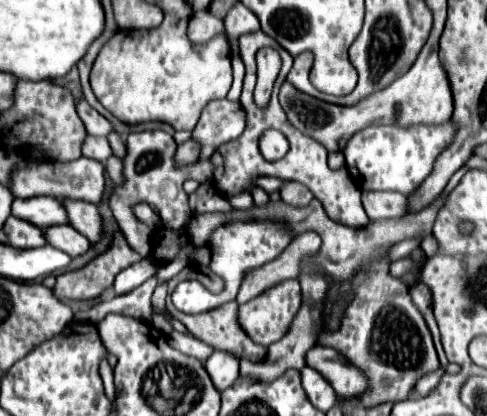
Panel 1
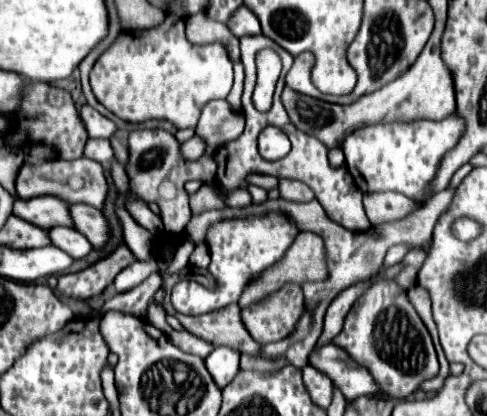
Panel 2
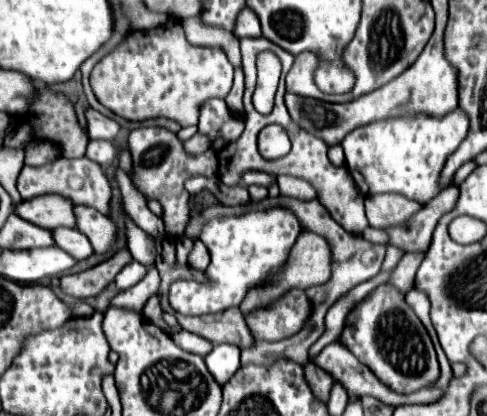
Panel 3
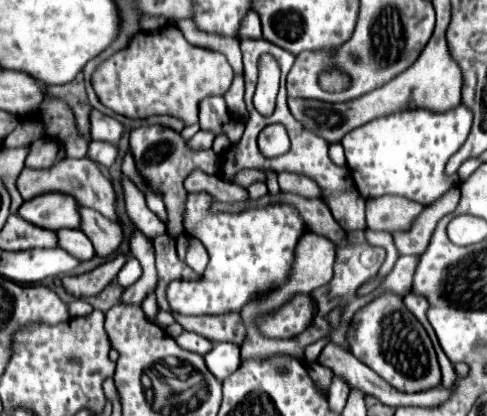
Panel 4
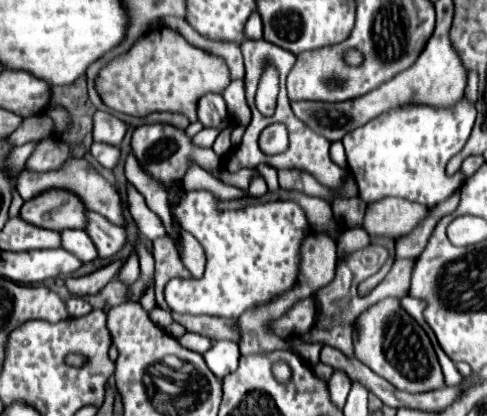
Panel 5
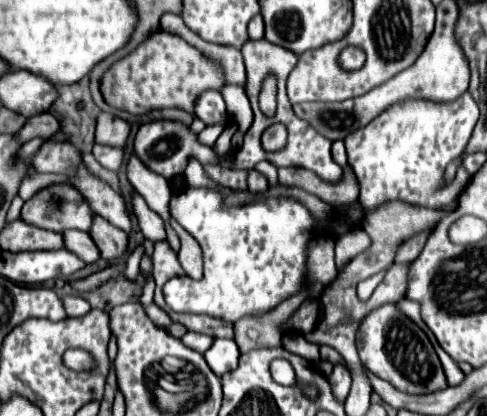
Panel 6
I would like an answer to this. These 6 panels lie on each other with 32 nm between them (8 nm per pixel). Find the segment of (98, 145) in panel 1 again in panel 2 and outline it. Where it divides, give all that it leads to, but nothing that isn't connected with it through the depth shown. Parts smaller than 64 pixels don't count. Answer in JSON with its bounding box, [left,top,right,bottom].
[84,140,114,166]

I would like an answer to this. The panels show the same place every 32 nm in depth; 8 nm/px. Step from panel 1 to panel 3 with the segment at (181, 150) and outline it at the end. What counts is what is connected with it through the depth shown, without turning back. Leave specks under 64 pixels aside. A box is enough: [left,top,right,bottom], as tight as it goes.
[184,134,212,154]

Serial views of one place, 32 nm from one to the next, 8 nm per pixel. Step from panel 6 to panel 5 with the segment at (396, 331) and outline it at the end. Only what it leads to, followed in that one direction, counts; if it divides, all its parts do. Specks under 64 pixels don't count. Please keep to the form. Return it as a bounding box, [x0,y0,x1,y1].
[354,298,446,394]

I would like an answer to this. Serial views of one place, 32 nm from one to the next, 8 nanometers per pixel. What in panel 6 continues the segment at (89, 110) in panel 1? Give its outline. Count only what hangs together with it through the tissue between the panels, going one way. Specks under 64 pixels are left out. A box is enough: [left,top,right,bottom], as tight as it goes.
[96,112,130,148]

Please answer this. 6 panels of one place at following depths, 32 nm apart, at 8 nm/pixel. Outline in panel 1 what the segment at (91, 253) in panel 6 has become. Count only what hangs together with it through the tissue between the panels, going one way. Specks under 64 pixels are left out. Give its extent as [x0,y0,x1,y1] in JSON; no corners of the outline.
[44,224,90,258]

